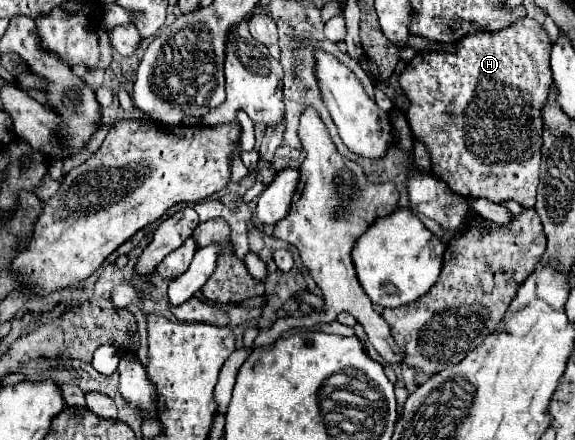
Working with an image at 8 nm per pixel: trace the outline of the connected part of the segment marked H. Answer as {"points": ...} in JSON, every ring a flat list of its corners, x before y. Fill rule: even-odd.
{"points":[[521,18,507,26,505,30,475,30,473,34,467,34,461,38,457,52,439,52,439,50,429,50,429,52,417,52,417,56,407,64,407,68,399,76,399,84,409,98,411,106,407,110,407,120,409,126,415,134,415,138,421,138,429,152,431,152,431,170,441,176,449,188,453,188,457,194,463,198,487,198,491,202,503,202,503,200,515,200,523,208,533,208,535,206,535,194,537,194,537,184,539,184,539,160,541,160,541,146,539,146,539,136,543,130,541,118,541,106,545,104,545,94,549,92,549,86,553,82,551,78,551,66,549,66,549,52,551,52,551,40,541,28,531,18]]}

